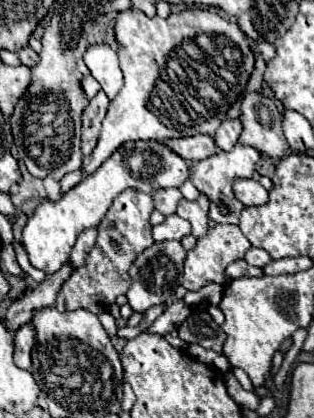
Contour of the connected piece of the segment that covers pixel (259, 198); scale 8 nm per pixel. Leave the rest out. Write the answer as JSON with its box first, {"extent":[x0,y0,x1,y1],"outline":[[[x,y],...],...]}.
{"extent":[233,178,267,206],"outline":[[[235,178],[233,192],[245,206],[261,206],[267,202],[267,190],[259,182],[249,178]]]}

